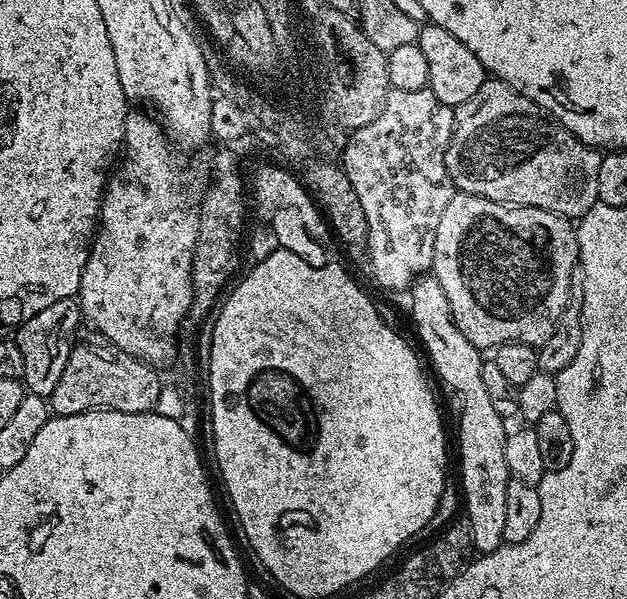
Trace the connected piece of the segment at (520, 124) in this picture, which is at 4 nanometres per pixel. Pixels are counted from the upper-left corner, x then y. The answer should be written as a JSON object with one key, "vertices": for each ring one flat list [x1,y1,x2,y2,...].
{"vertices":[[488,79,473,99,454,106,453,135,445,151,445,167,456,190,472,193,502,205,537,207,568,219,578,219,589,207,600,204,597,174,601,172,604,154,583,141,578,141,564,125,543,112,542,107,525,95,513,91,504,81]]}

